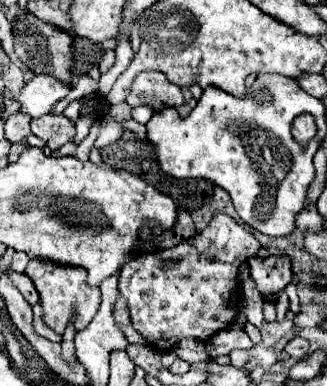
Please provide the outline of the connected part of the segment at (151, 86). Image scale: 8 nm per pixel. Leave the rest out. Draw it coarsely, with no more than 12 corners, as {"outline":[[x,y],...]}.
{"outline":[[142,71],[128,105],[182,107],[180,87],[160,71]]}

